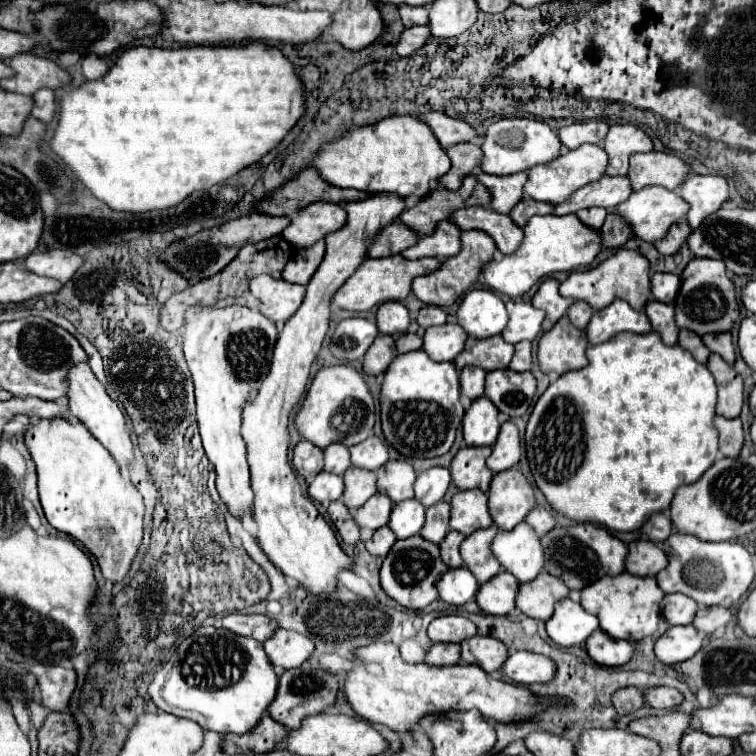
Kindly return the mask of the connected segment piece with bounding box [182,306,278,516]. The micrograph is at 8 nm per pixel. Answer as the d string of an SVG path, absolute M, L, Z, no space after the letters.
M192 306L184 318L182 348L196 390L196 420L206 456L218 474L218 494L232 516L240 516L242 510L252 508L254 494L250 488L246 444L240 436L242 408L246 400L256 394L260 382L270 370L276 336L278 330L274 322L246 306Z

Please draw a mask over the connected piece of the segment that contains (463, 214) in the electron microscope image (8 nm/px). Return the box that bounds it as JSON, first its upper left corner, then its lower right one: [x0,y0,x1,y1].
[450,206,522,254]

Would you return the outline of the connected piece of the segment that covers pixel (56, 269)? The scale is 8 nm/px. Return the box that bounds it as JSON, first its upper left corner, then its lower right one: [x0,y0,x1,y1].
[24,250,84,282]

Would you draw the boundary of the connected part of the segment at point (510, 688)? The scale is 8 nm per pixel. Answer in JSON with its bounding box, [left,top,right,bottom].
[344,642,542,734]

